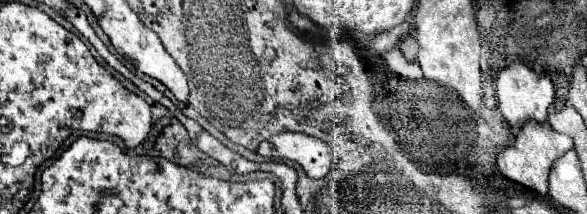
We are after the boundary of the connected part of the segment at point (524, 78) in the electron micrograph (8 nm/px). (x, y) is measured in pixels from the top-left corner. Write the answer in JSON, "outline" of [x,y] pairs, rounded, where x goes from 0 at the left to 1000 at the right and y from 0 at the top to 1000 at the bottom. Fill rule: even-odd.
{"outline":[[[871,294],[847,360],[847,453],[850,453],[853,537],[874,593],[888,593],[901,556],[918,565],[918,575],[925,575],[932,556],[932,519],[935,519],[935,500],[942,481],[945,425],[942,425],[942,388],[939,388],[935,360],[915,350],[908,322],[901,322],[891,294]]]}

